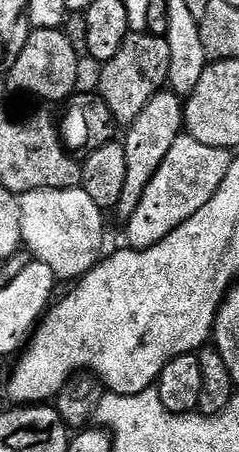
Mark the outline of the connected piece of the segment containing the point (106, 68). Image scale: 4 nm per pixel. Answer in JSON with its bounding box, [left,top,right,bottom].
[98,32,169,127]

